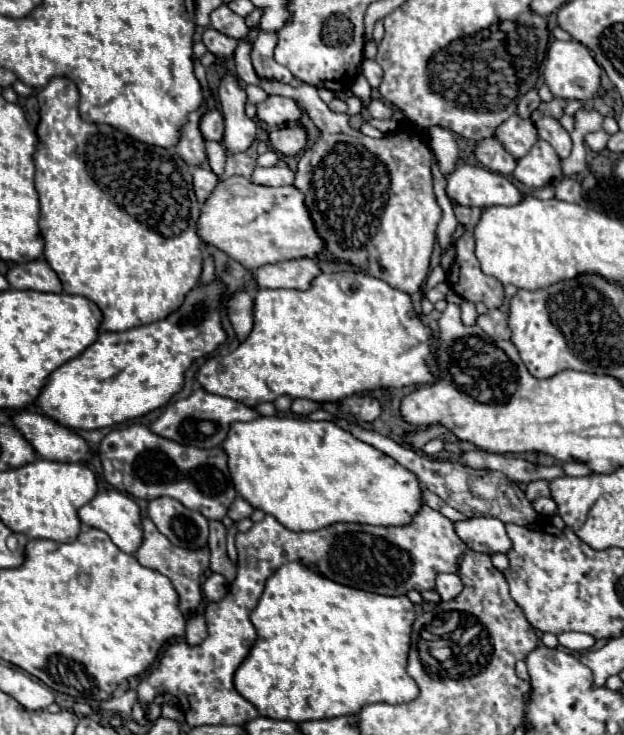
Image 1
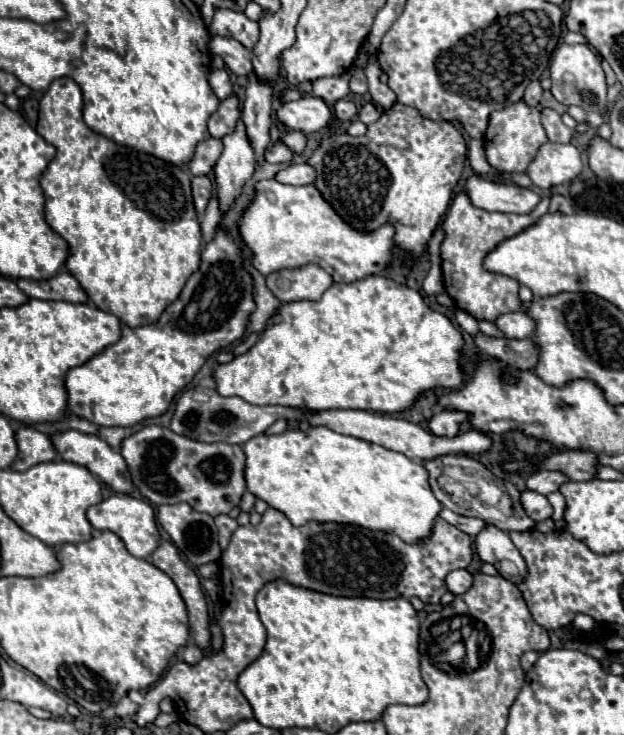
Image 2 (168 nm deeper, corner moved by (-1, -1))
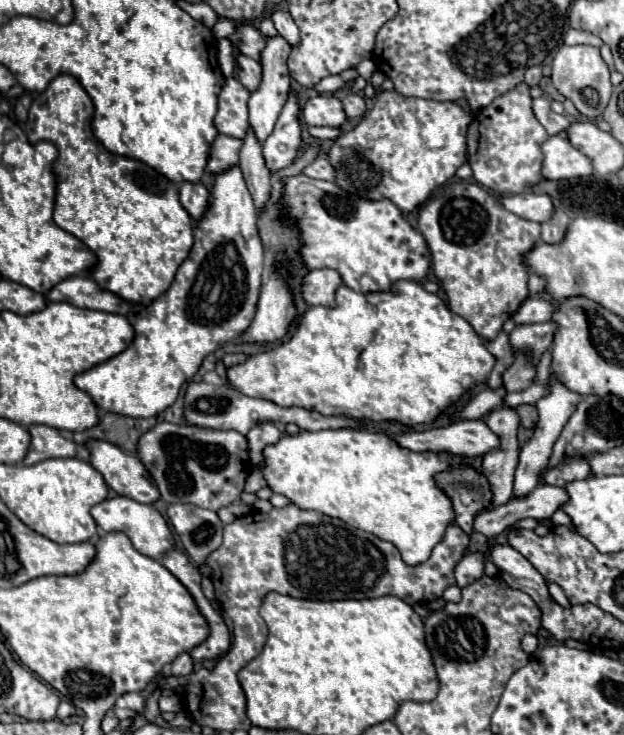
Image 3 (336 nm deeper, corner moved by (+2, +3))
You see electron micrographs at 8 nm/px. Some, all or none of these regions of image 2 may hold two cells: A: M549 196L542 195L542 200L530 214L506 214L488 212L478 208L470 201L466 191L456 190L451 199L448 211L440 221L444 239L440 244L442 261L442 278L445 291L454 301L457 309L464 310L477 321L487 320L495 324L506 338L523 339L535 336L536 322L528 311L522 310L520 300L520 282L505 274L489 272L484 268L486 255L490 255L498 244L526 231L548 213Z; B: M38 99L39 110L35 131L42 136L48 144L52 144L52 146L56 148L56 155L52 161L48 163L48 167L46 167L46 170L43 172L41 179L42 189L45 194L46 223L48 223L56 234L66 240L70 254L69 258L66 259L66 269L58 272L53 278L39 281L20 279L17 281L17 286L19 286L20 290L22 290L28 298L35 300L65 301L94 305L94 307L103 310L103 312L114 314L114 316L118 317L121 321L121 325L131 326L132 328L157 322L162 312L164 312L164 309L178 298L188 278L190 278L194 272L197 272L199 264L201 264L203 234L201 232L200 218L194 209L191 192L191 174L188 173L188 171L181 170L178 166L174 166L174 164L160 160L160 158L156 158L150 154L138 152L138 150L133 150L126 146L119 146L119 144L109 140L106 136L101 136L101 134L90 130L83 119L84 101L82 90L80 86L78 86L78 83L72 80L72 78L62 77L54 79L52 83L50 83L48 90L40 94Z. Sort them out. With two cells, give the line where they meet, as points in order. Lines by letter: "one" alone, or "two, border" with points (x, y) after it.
A: two, border (521, 310), (503, 313), (495, 323)
B: two, border (65, 269), (79, 283), (91, 303)

